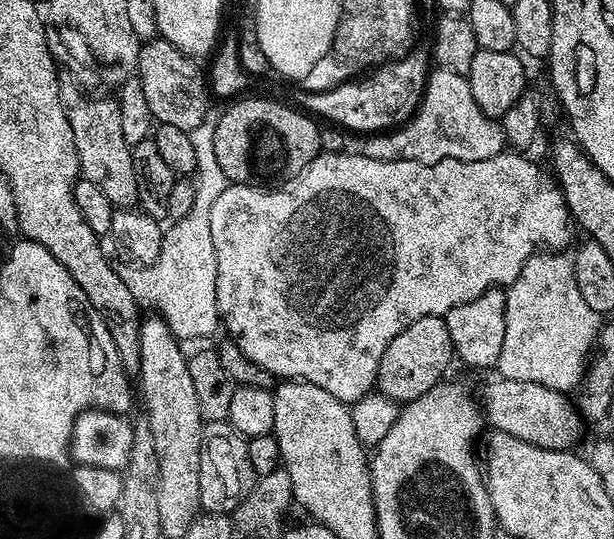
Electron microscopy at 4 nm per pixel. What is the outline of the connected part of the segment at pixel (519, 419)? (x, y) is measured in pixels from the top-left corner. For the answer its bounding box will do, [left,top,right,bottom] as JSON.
[479,378,582,451]

